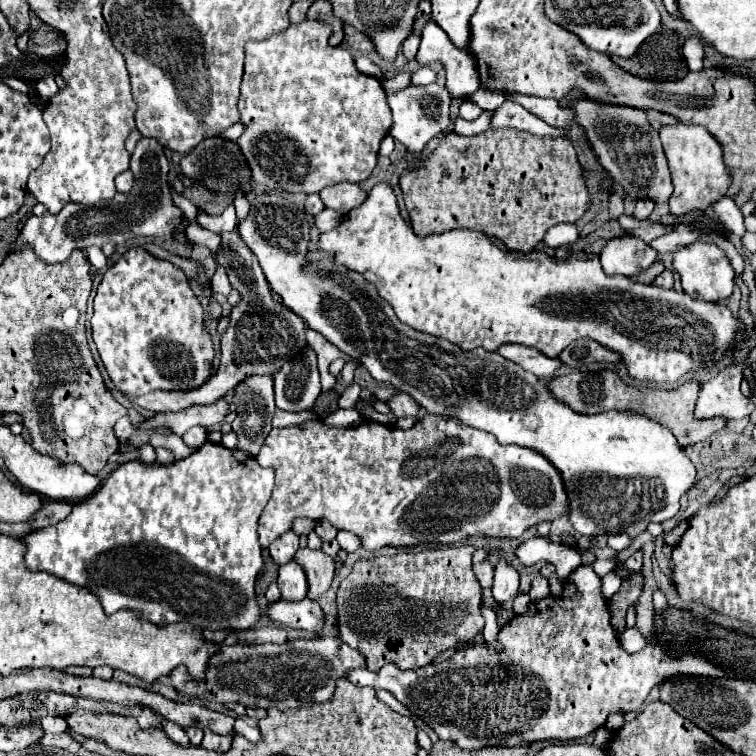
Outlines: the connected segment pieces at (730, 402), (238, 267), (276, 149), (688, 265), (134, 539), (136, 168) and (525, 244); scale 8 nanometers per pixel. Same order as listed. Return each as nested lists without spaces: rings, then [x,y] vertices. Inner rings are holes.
[[[747,362],[731,364],[727,368],[721,368],[719,374],[705,382],[699,392],[699,400],[695,406],[695,416],[699,420],[705,418],[725,418],[725,420],[741,420],[747,418],[753,412],[753,402],[745,398],[739,390],[739,384],[743,380],[743,370],[747,368]]]
[[[223,232],[221,234],[221,250],[217,256],[219,264],[227,270],[231,286],[241,294],[241,302],[233,306],[231,310],[231,326],[227,328],[223,340],[221,340],[221,352],[223,360],[211,378],[193,390],[177,390],[177,392],[161,392],[155,390],[147,396],[139,396],[133,402],[141,408],[153,410],[153,412],[181,412],[185,408],[191,408],[195,404],[215,404],[223,394],[235,388],[241,380],[253,374],[275,374],[279,368],[295,354],[299,354],[299,348],[307,346],[305,340],[305,322],[291,312],[287,306],[279,306],[271,300],[267,280],[263,276],[263,270],[259,268],[257,256],[243,244],[241,236],[237,232]]]
[[[305,20],[301,26],[289,26],[287,32],[279,34],[279,36],[271,36],[269,40],[263,42],[251,42],[245,48],[245,74],[243,74],[243,84],[241,84],[241,98],[239,98],[239,112],[241,112],[241,122],[245,124],[245,134],[237,140],[239,146],[243,148],[243,154],[247,156],[247,162],[251,164],[253,170],[253,180],[271,188],[271,190],[283,190],[283,192],[291,192],[291,194],[319,194],[321,190],[341,184],[341,182],[353,182],[353,184],[361,184],[363,180],[367,180],[375,168],[377,162],[377,152],[379,152],[379,144],[381,140],[389,134],[391,128],[391,110],[387,108],[387,96],[385,90],[381,86],[381,82],[373,76],[365,76],[361,74],[355,64],[351,54],[341,48],[341,46],[329,46],[329,34],[331,28],[315,22],[315,20]]]
[[[691,244],[673,254],[673,266],[681,276],[683,290],[693,298],[693,300],[703,300],[703,302],[719,302],[731,296],[733,286],[735,286],[735,270],[729,262],[729,258],[713,244]]]
[[[205,442],[199,450],[195,450],[191,456],[177,460],[173,464],[143,464],[143,462],[125,462],[121,464],[99,488],[95,494],[89,498],[83,498],[75,502],[73,512],[57,522],[55,526],[47,526],[41,530],[33,530],[25,536],[17,536],[17,540],[25,546],[25,556],[23,564],[27,570],[35,572],[49,572],[69,584],[89,588],[91,594],[95,594],[101,600],[101,606],[107,616],[119,612],[119,610],[131,610],[139,612],[143,620],[149,620],[153,624],[177,624],[177,622],[189,622],[195,628],[201,630],[251,630],[259,622],[259,606],[255,600],[255,582],[257,574],[263,568],[261,562],[261,544],[259,544],[259,534],[257,534],[257,520],[267,506],[271,492],[273,492],[273,480],[275,480],[275,470],[273,468],[261,468],[255,458],[241,450],[231,450],[221,444],[211,444]]]
[[[141,138],[135,152],[131,154],[129,168],[135,176],[131,192],[117,194],[113,200],[97,206],[83,206],[73,202],[67,204],[67,208],[63,208],[59,214],[45,212],[43,216],[31,216],[19,232],[17,240],[11,244],[11,248],[7,248],[7,254],[21,252],[23,246],[29,246],[45,264],[61,264],[75,250],[87,250],[91,246],[103,248],[107,242],[117,246],[135,238],[173,238],[175,228],[183,224],[183,212],[173,204],[167,180],[163,180],[167,178],[167,158],[163,146],[157,144],[157,140]]]
[[[483,132],[475,136],[447,134],[439,148],[415,170],[401,174],[401,190],[411,226],[417,236],[443,234],[447,230],[467,228],[501,240],[509,250],[531,252],[543,240],[547,230],[561,222],[577,222],[591,208],[589,188],[575,146],[563,140],[547,140],[529,132]]]

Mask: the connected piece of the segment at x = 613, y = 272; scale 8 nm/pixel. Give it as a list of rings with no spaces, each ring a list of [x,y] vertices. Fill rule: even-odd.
[[[637,236],[613,238],[601,252],[601,266],[607,276],[635,276],[657,260],[657,252]]]

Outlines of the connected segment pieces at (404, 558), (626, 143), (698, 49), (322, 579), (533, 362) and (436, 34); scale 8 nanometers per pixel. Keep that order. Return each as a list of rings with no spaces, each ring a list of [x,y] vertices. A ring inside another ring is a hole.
[[[465,544],[465,546],[451,546],[451,548],[443,548],[443,550],[425,550],[425,552],[417,552],[417,554],[397,554],[397,556],[377,556],[377,558],[369,558],[369,560],[359,560],[351,574],[341,582],[339,590],[337,590],[337,628],[339,628],[339,638],[349,644],[351,648],[359,650],[365,660],[367,660],[367,668],[369,670],[381,670],[385,664],[395,664],[399,670],[417,670],[423,666],[429,666],[441,652],[445,652],[447,648],[465,648],[473,642],[473,638],[483,630],[483,618],[481,618],[481,586],[471,570],[471,554],[473,554],[473,546]]]
[[[575,96],[571,100],[571,110],[575,112],[577,124],[583,126],[599,164],[609,172],[613,182],[623,188],[625,194],[633,196],[635,200],[651,200],[657,206],[667,204],[673,194],[667,160],[663,156],[659,134],[647,124],[643,110],[595,104],[593,100],[587,100],[587,96]]]
[[[689,38],[685,42],[685,62],[691,72],[703,68],[703,44],[697,38]]]
[[[301,548],[295,554],[295,562],[299,562],[307,574],[307,580],[309,580],[307,598],[317,600],[321,594],[325,594],[329,590],[333,574],[335,574],[335,562],[331,556],[323,554],[321,550]]]
[[[507,344],[507,348],[499,348],[499,354],[515,364],[519,364],[523,370],[535,374],[539,380],[551,380],[555,378],[557,368],[561,366],[561,362],[557,358],[547,358],[539,352],[535,352],[533,348],[523,348],[523,346],[511,346]]]
[[[435,22],[423,28],[417,62],[419,66],[429,66],[431,62],[443,64],[447,70],[447,90],[455,98],[467,98],[479,90],[475,62],[467,52],[459,50]]]

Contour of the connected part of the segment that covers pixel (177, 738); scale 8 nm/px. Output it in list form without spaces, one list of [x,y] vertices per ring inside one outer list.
[[[163,718],[162,721],[162,725],[167,735],[181,746],[188,747],[189,739],[188,736],[185,734],[184,729],[180,726],[177,726],[177,724],[167,720],[166,718]]]

